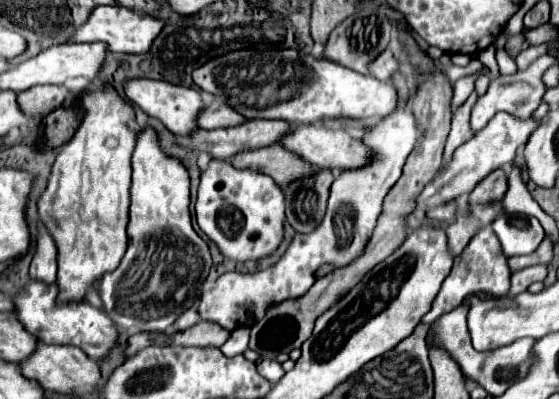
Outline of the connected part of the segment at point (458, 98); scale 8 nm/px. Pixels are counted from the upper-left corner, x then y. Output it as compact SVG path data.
M483 67L481 71L477 71L477 73L473 73L473 75L467 75L467 77L461 77L461 79L455 83L455 91L453 91L453 109L457 109L459 105L463 105L465 99L473 93L473 89L475 89L475 79L477 79L479 75L489 75L489 69Z

